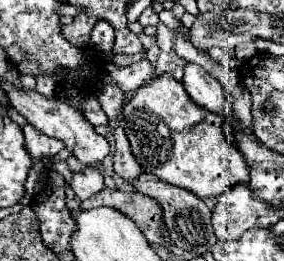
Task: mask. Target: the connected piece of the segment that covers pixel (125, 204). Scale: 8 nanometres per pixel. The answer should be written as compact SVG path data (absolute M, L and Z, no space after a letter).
M107 187L101 193L81 201L81 209L85 211L101 205L119 209L121 213L131 217L151 245L165 245L163 209L161 205L157 205L157 201L137 191L119 191L119 189L107 189Z

